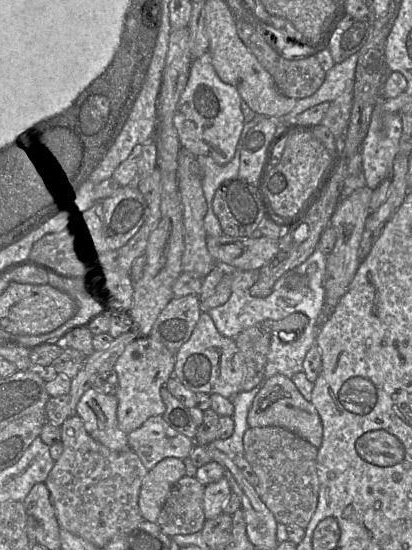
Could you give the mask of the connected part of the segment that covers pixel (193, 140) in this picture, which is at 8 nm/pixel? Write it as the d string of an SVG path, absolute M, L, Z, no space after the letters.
M209 51L194 60L174 116L182 149L195 157L210 156L219 165L229 163L235 155L245 125L241 103L238 90L219 78Z

